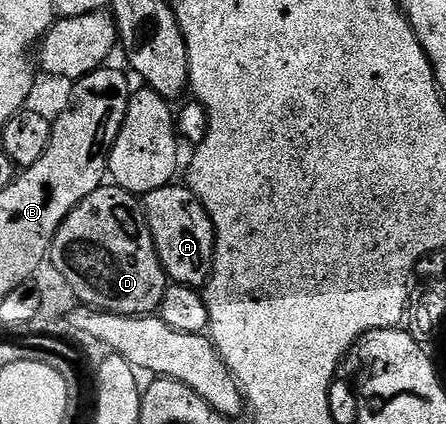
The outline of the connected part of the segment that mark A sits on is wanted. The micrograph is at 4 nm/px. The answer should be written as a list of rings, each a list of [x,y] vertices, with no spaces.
[[[175,186],[153,189],[153,193],[142,196],[141,206],[168,280],[175,285],[199,289],[211,278],[211,266],[215,260],[215,230],[209,213],[190,187]]]

